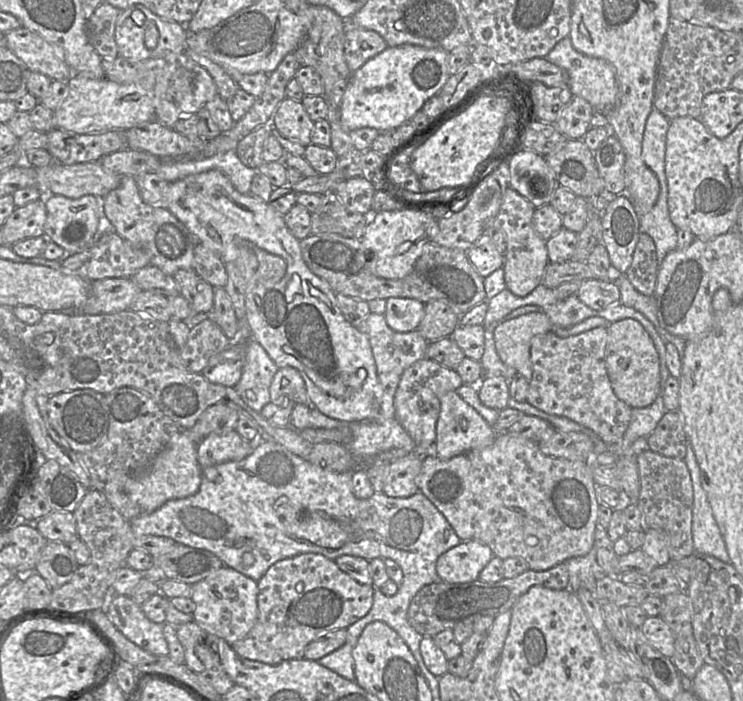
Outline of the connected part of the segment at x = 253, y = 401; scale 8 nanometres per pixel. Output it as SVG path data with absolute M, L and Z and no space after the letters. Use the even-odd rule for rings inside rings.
M248 341L241 378L234 389L251 409L260 413L270 403L270 385L278 369L263 346Z

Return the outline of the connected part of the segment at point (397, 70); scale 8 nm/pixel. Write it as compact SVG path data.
M409 44L388 47L352 73L340 105L341 125L350 132L365 127L380 133L396 129L410 121L449 77L446 51Z

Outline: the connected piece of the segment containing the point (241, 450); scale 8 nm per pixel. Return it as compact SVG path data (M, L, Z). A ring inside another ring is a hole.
M237 432L211 433L197 444L197 459L202 469L231 461L241 461L254 450L255 443L243 439Z

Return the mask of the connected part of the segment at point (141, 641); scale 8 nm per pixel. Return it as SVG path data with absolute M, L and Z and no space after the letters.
M111 593L106 604L106 614L116 628L130 641L155 655L169 653L162 624L150 620L141 605L128 595Z

